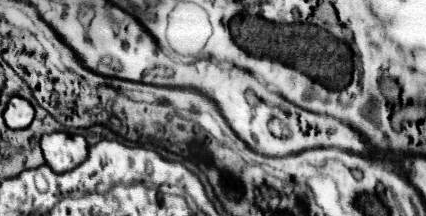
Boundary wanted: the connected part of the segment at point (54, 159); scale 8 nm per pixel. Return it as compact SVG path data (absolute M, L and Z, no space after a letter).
M50 133L40 141L46 165L54 173L66 173L78 167L88 157L88 145L82 135Z

